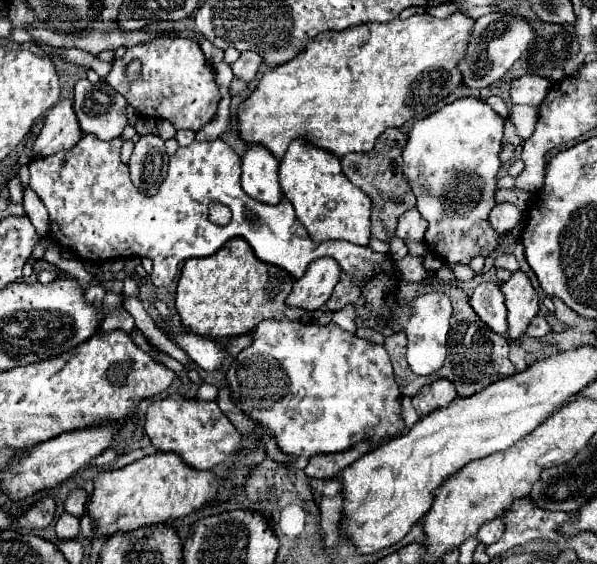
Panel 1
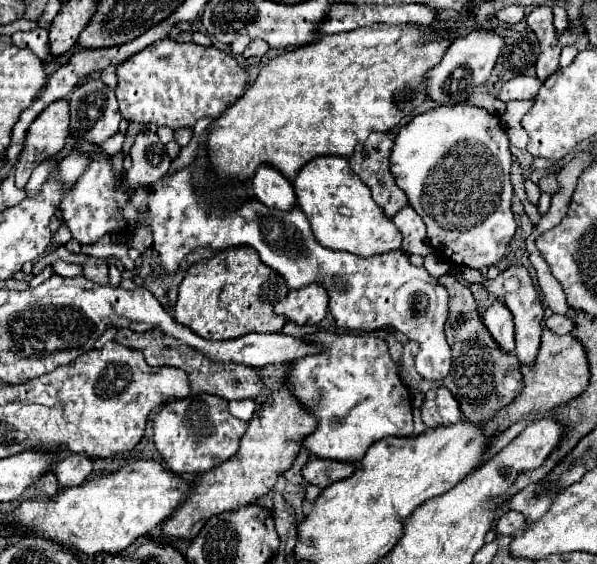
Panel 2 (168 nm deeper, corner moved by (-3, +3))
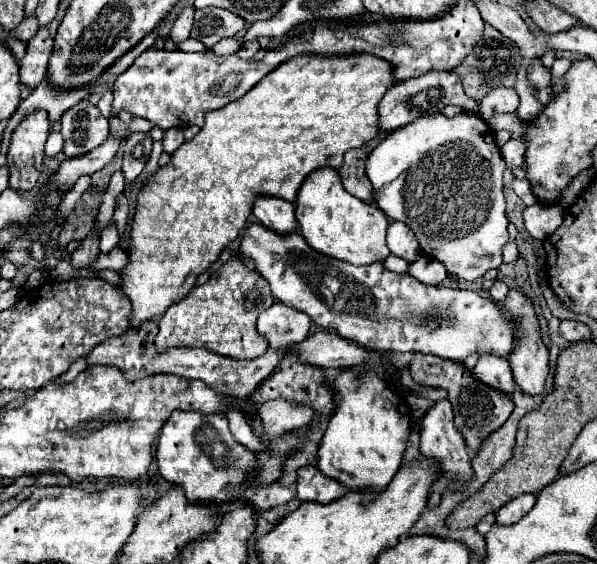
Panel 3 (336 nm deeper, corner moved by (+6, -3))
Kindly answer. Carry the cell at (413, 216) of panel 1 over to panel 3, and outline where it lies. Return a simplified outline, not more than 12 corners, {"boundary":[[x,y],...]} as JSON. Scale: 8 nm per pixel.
{"boundary":[[391,221],[387,245],[393,255],[413,263],[421,257],[415,233]]}

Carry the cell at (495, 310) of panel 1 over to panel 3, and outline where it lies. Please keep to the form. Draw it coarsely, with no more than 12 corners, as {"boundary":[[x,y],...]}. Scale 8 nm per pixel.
{"boundary":[[483,353],[473,367],[481,383],[515,389],[507,359]]}

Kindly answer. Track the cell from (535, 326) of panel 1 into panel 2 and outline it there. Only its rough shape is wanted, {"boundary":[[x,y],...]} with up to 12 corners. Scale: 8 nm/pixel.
{"boundary":[[552,315],[546,327],[556,335],[572,331],[574,321],[566,315]]}

